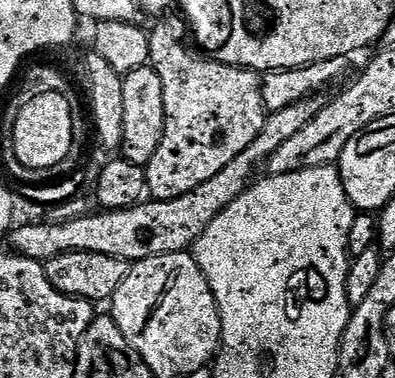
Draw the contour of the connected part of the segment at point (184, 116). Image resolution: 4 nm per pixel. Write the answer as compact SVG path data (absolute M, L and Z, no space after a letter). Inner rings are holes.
M173 48L169 56L149 56L149 64L155 60L157 64L152 68L159 74L163 84L165 129L162 131L161 147L155 150L154 157L144 167L146 189L154 200L174 200L215 178L215 174L219 174L235 157L243 154L243 150L247 150L247 146L251 146L251 142L255 142L263 130L267 109L261 93L262 77L248 68L221 64L193 50L189 55L181 56L177 48Z

